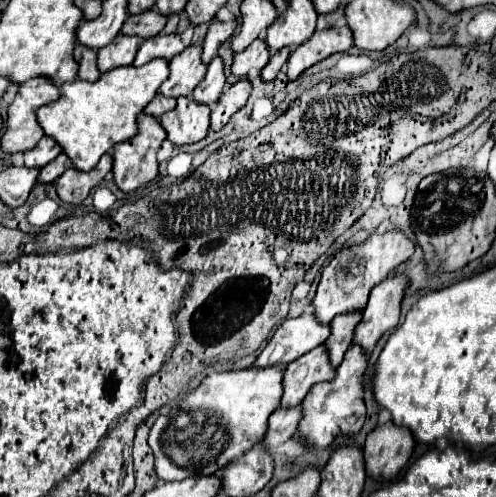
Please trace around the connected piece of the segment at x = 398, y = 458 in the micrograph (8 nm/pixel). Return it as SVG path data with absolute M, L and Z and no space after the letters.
M392 421L378 425L374 431L368 433L366 445L362 449L366 475L374 481L380 481L382 469L382 481L394 479L408 463L414 445L416 441L414 437L410 437L410 429L396 427Z

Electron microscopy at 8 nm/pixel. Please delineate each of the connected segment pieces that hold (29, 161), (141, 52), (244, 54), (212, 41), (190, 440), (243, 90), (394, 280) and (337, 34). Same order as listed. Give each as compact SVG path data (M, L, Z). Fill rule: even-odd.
M42 137L34 149L30 149L30 151L24 153L24 165L26 167L44 167L58 153L60 153L58 143L52 137Z
M158 33L156 37L152 39L146 39L140 43L140 49L136 53L136 59L134 59L134 65L140 67L156 57L164 57L166 61L170 61L174 55L182 53L186 49L186 45L182 43L180 35L178 33L172 33L172 35L166 35L166 33Z
M256 39L248 49L240 51L234 55L234 65L232 65L232 73L238 77L246 77L250 69L262 69L270 59L270 49L266 45L264 39Z
M236 19L226 21L226 23L222 23L222 21L210 23L210 29L208 29L206 37L204 37L204 53L202 53L202 61L206 61L206 65L214 59L214 55L218 53L218 47L220 47L226 39L230 39L230 37L234 35L236 25L238 25Z
M250 367L242 371L210 373L200 387L188 393L166 417L152 425L148 445L154 451L154 469L162 481L208 477L226 463L242 457L266 433L266 423L282 397L282 367Z
M238 79L232 87L224 89L222 97L216 101L214 109L212 109L212 123L210 129L212 131L220 131L228 119L246 105L248 97L252 93L252 83L248 79Z
M390 275L380 285L370 291L368 305L364 309L362 321L354 329L354 343L360 345L368 355L372 353L378 339L392 327L398 325L400 301L406 289L404 275Z
M330 27L326 31L316 31L308 41L304 41L296 51L290 53L288 59L288 77L296 79L302 71L312 67L314 63L326 59L332 53L344 53L354 47L354 35L350 27Z

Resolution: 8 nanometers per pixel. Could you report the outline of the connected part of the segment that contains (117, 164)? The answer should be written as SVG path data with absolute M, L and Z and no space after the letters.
M140 113L138 115L138 133L130 141L124 141L122 145L114 145L114 149L112 149L114 181L122 191L130 193L130 191L138 189L140 185L150 183L152 179L158 177L158 159L156 159L156 155L158 155L158 149L160 149L164 139L166 139L166 131L164 131L162 123L152 115Z

